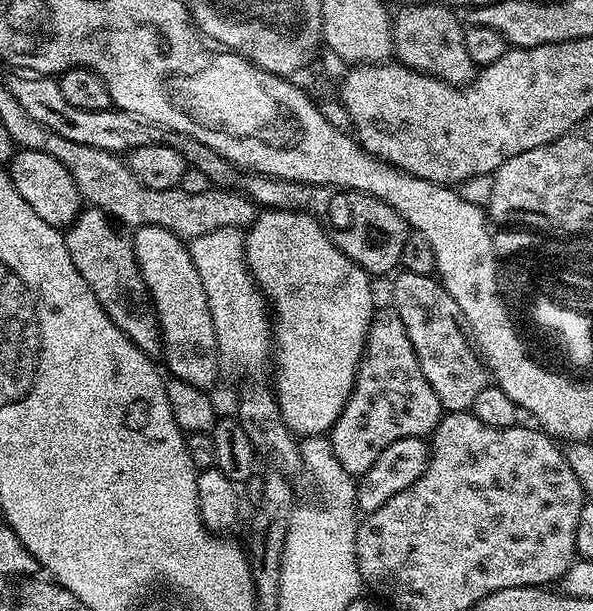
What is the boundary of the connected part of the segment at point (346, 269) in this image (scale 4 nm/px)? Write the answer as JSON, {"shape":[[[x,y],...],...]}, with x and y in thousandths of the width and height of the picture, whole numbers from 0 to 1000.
{"shape":[[[442,342],[428,354],[411,385],[415,408],[415,430],[422,435],[422,450],[428,455],[442,481],[452,491],[452,501],[459,511],[459,601],[462,594],[460,638],[465,642],[469,666],[476,671],[476,681],[482,697],[496,707],[497,714],[550,712],[565,689],[573,682],[580,669],[585,650],[597,635],[597,619],[604,609],[604,592],[610,589],[610,573],[617,568],[617,547],[624,537],[624,527],[631,522],[634,498],[631,498],[631,476],[624,471],[626,452],[600,427],[589,424],[570,403],[550,385],[550,373],[513,345],[469,345],[464,342]]]}

